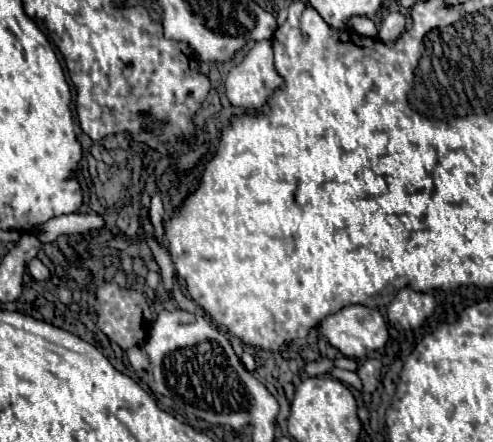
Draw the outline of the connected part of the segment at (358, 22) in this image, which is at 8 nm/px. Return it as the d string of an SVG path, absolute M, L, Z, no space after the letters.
M351 17L347 21L347 27L353 29L355 33L359 35L365 35L365 37L377 37L377 25L373 19L369 17Z

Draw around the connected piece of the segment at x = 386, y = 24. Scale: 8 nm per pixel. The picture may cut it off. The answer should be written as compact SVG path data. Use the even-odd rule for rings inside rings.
M389 13L383 23L381 23L381 29L379 29L379 39L381 41L395 41L401 31L405 29L405 15L401 13Z

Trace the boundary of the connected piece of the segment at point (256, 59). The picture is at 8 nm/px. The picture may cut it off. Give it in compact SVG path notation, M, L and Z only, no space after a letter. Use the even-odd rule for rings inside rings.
M259 41L245 55L245 59L229 71L229 75L225 79L225 93L227 93L227 99L231 101L231 105L235 105L235 107L261 109L267 103L267 97L281 85L283 85L283 79L279 77L279 73L273 67L271 41Z

